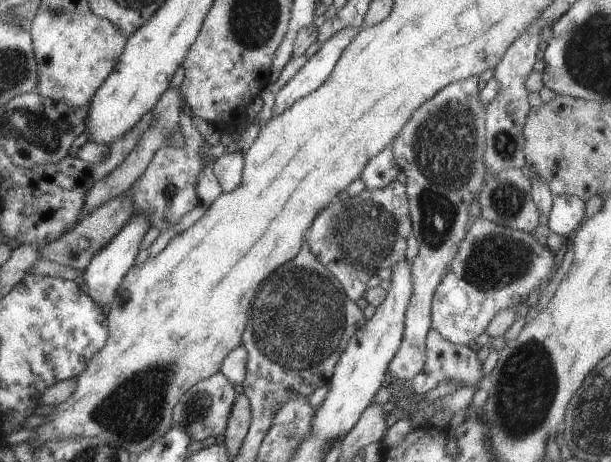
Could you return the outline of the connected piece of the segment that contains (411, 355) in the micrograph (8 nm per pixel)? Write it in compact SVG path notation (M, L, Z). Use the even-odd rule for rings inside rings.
M471 76L471 78L466 78L465 80L458 80L452 83L447 84L445 88L441 88L439 92L436 92L433 96L430 96L425 102L422 102L411 115L411 118L401 127L401 130L397 133L397 136L389 144L391 146L391 152L393 152L393 160L395 164L399 166L400 170L403 171L403 174L406 176L405 190L408 198L408 209L409 209L409 218L411 224L411 236L414 236L417 240L418 252L416 256L411 261L411 268L409 268L409 274L411 274L411 296L404 314L404 327L402 330L402 337L399 343L399 348L397 352L393 355L393 358L389 361L387 365L387 381L392 382L401 382L401 380L409 380L413 378L417 372L421 370L423 363L426 359L426 336L428 330L430 329L430 306L432 301L432 296L437 284L441 282L445 270L447 270L449 262L455 252L457 252L457 247L461 238L466 232L467 226L469 226L469 204L473 200L473 196L478 196L479 191L483 188L484 178L485 178L485 164L483 164L483 150L485 150L485 106L488 104L482 104L478 98L479 92L477 92L477 77Z

